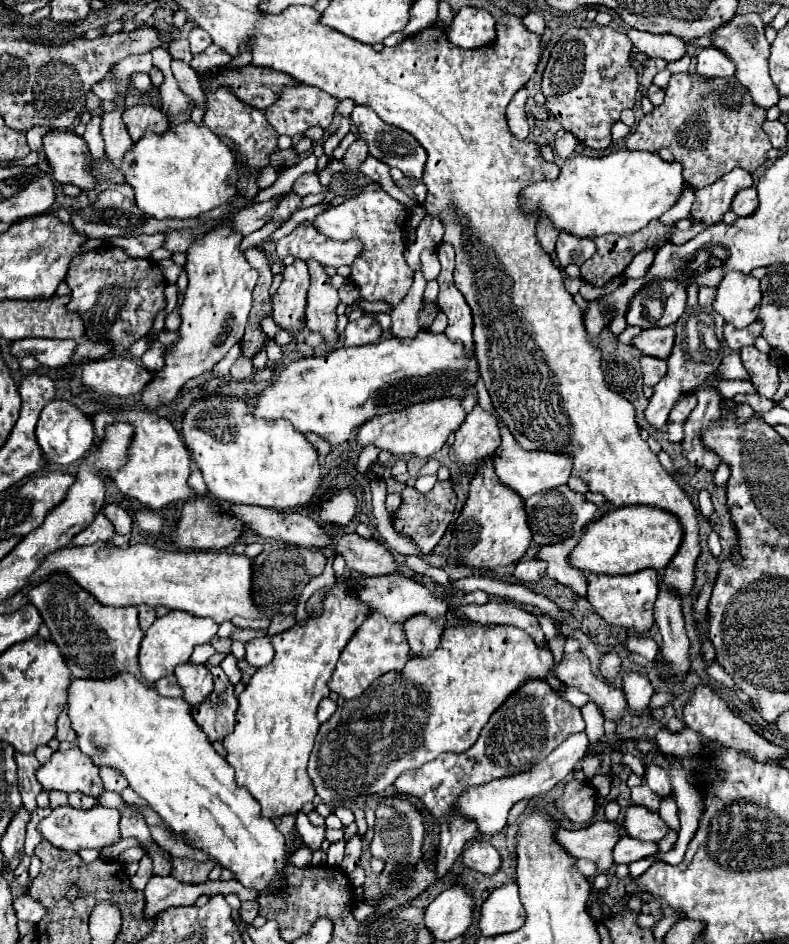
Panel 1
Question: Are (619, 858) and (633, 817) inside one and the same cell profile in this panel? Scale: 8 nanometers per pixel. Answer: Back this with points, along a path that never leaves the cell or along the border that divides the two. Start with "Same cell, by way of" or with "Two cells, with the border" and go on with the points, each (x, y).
Two cells, with the border (621, 822), (623, 825), (623, 829), (625, 829), (625, 831), (632, 838), (637, 838), (641, 841), (650, 841), (653, 843), (658, 843)

